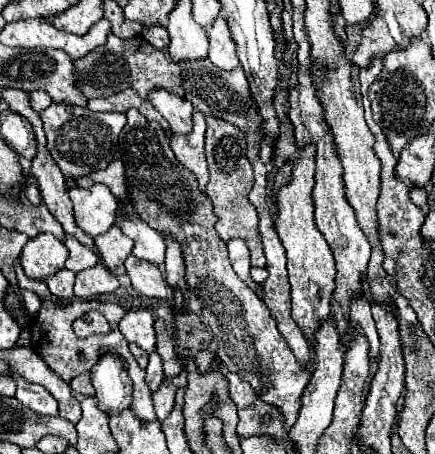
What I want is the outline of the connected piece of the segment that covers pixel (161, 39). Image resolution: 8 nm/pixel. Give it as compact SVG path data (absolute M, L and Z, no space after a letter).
M149 25L143 29L141 35L157 49L163 49L169 45L169 35L167 35L167 29L163 25Z

